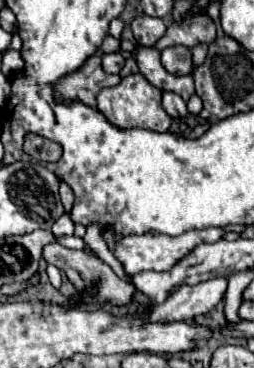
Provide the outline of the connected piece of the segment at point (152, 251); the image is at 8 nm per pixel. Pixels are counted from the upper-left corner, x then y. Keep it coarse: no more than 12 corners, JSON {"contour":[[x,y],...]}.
{"contour":[[219,227],[169,237],[121,237],[113,255],[127,275],[167,271],[199,243],[225,235]]}

